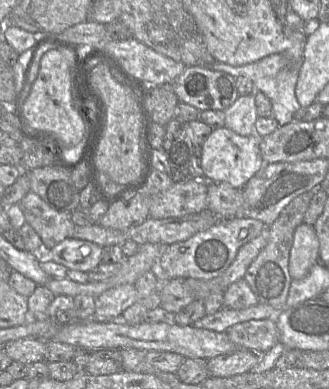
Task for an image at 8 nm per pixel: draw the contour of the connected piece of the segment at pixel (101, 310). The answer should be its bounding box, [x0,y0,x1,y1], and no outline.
[93,284,137,322]

